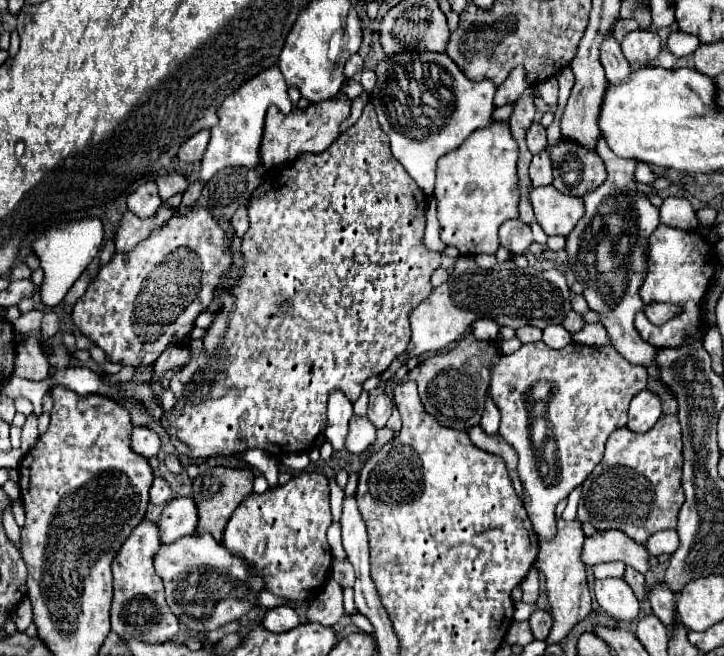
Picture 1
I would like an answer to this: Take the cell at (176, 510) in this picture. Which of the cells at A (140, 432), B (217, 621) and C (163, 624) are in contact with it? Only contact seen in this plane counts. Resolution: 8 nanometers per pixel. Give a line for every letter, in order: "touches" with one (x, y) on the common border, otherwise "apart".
A: apart
B: touches (179, 538)
C: touches (159, 533)

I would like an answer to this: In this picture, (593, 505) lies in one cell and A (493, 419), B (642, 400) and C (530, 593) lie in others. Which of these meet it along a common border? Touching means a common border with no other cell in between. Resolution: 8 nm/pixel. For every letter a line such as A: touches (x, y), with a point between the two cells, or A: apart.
A: apart
B: touches (644, 431)
C: apart

